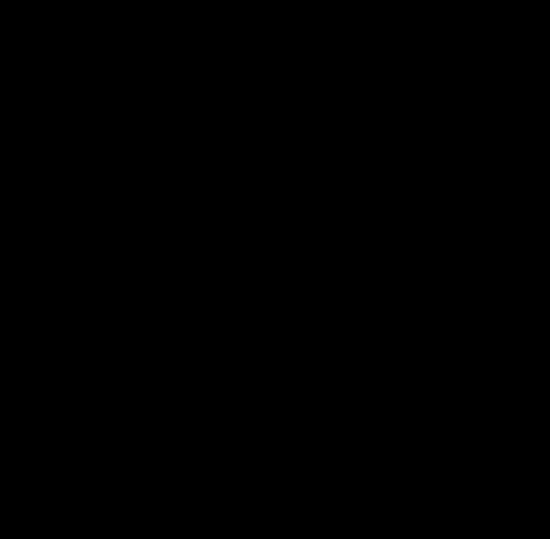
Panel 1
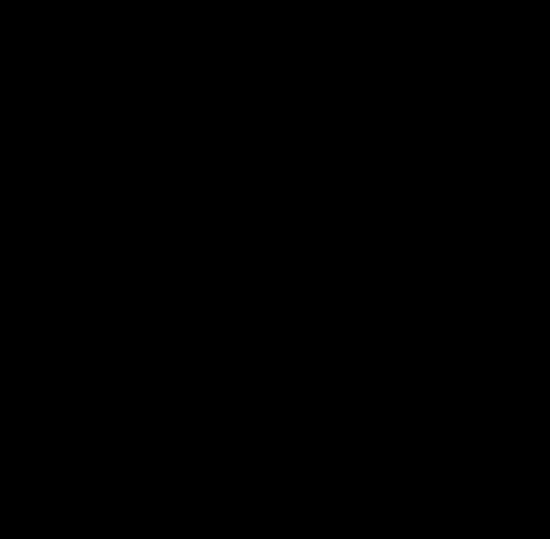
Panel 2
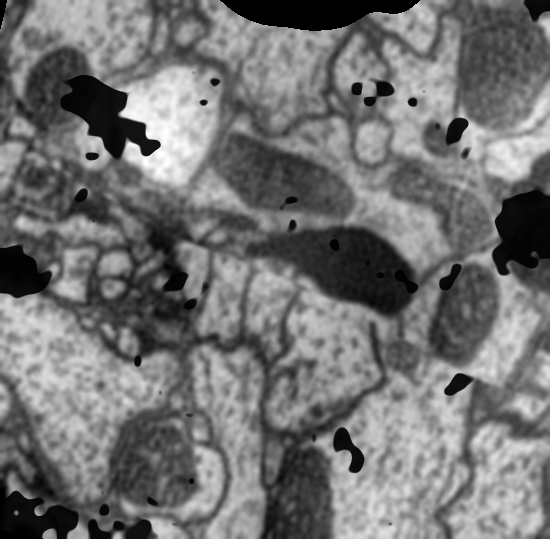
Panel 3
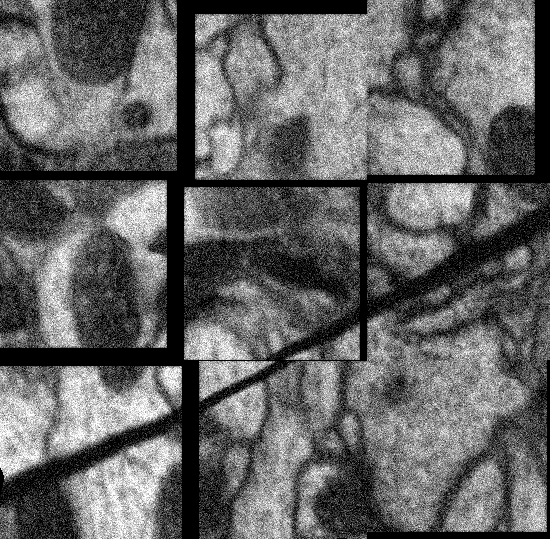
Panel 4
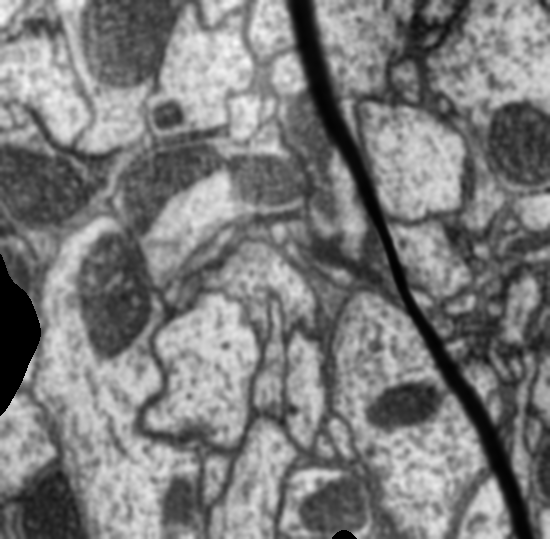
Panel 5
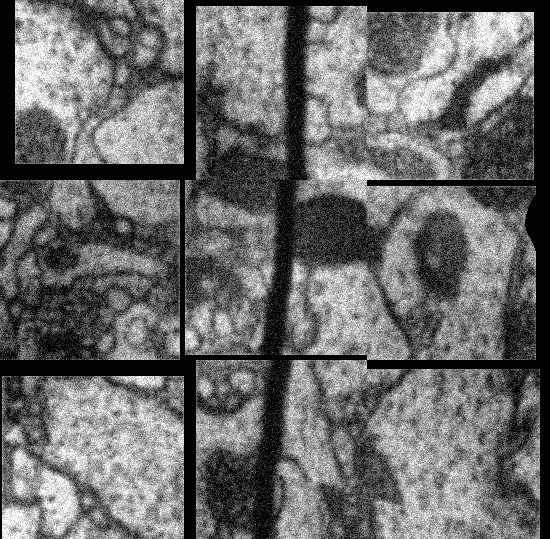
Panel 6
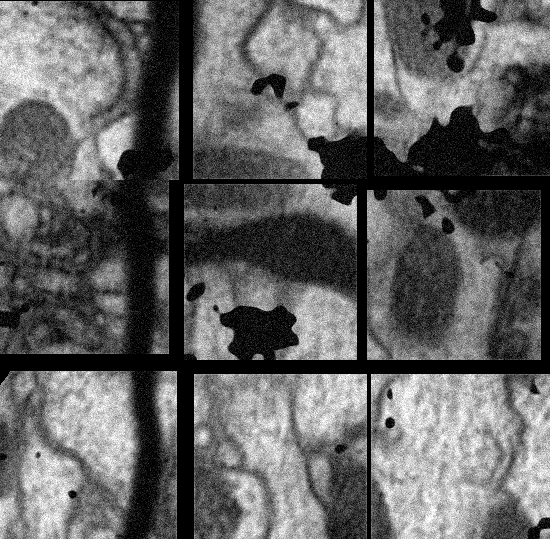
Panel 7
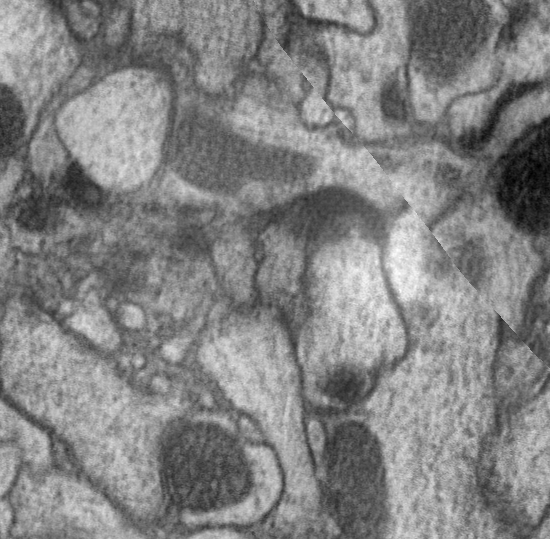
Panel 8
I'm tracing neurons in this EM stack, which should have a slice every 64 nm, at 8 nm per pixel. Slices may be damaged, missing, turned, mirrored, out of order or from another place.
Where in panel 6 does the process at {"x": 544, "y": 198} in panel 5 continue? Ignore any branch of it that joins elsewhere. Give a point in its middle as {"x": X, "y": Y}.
{"x": 28, "y": 274}

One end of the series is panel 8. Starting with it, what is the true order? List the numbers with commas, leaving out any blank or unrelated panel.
8, 6, 3, 7, 4, 5

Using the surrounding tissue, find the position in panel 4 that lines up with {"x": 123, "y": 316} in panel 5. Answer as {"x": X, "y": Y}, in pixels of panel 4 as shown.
{"x": 117, "y": 337}

